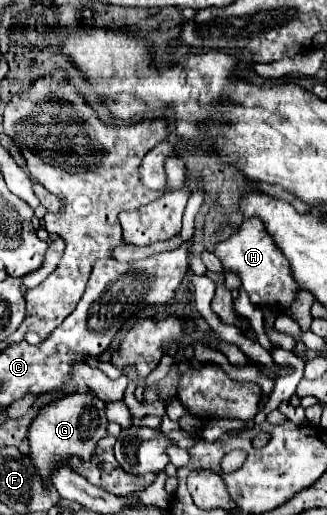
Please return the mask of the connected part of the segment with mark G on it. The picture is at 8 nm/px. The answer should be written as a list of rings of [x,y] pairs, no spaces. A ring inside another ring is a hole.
[[[75,391],[67,393],[51,403],[43,405],[41,411],[33,417],[29,429],[29,443],[31,443],[31,461],[35,463],[39,475],[43,479],[51,479],[51,471],[55,463],[63,461],[69,463],[71,455],[79,455],[81,459],[89,459],[95,453],[95,443],[105,437],[105,401],[101,401],[91,391]]]

